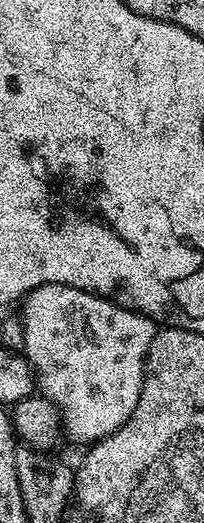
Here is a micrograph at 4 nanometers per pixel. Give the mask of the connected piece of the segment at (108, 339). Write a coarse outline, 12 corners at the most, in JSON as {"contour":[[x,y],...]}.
{"contour":[[42,283],[21,348],[62,430],[94,445],[137,409],[157,324]]}

